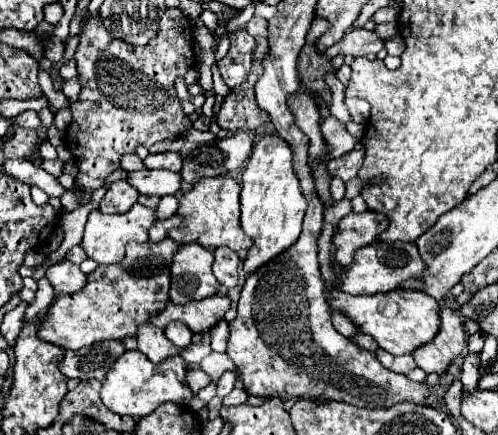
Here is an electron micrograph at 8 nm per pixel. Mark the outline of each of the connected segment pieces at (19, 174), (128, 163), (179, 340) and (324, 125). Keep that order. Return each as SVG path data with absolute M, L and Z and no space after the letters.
M9 160L5 162L5 166L1 166L1 172L7 176L13 176L21 182L25 182L27 186L39 186L43 188L49 196L61 196L65 192L65 188L57 182L57 178L53 178L51 174L47 174L41 166L33 164L31 160Z
M125 154L120 162L120 167L128 172L146 169L143 161L135 154Z
M171 322L171 324L165 328L165 334L167 334L167 338L169 338L175 346L179 346L179 348L189 346L189 344L191 344L191 336L193 336L193 332L191 332L185 324L181 324L181 322Z
M327 116L321 122L321 134L323 134L323 140L327 144L327 156L325 156L327 160L351 152L353 146L357 144L357 138L353 138L345 130L345 124L339 122L335 116Z

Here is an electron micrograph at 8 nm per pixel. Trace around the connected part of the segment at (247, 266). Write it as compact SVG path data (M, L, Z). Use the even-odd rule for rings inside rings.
M263 136L247 162L247 168L241 176L241 228L253 240L253 246L247 252L243 270L247 274L257 272L273 256L293 246L293 240L301 234L303 216L307 210L305 196L299 190L297 176L293 174L291 150L287 142L275 136Z

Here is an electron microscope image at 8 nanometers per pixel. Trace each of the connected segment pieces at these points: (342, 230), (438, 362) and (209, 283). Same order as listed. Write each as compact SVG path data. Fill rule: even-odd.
M377 212L363 214L347 214L339 220L333 234L333 262L335 266L349 266L353 260L353 252L361 246L369 246L377 240L377 236L387 228L387 218Z
M441 310L441 330L433 342L417 348L413 358L427 374L445 374L449 364L463 354L467 346L467 332L461 324L461 316L455 310Z
M197 242L179 246L171 262L169 298L177 304L203 300L219 292L219 282L211 272L213 252Z

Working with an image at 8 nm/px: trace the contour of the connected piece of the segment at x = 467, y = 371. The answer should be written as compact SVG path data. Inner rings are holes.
M471 352L463 358L463 366L461 366L461 380L463 380L463 390L473 392L477 388L479 382L479 352Z

